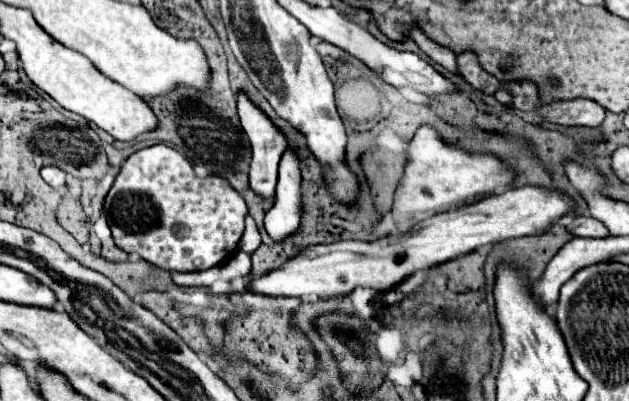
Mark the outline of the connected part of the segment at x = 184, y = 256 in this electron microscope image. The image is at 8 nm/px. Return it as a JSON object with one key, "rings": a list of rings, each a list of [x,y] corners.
{"rings":[[[156,144],[128,156],[106,196],[104,212],[112,238],[124,252],[138,254],[170,272],[196,272],[236,252],[248,208],[226,178],[200,180],[180,152]]]}

